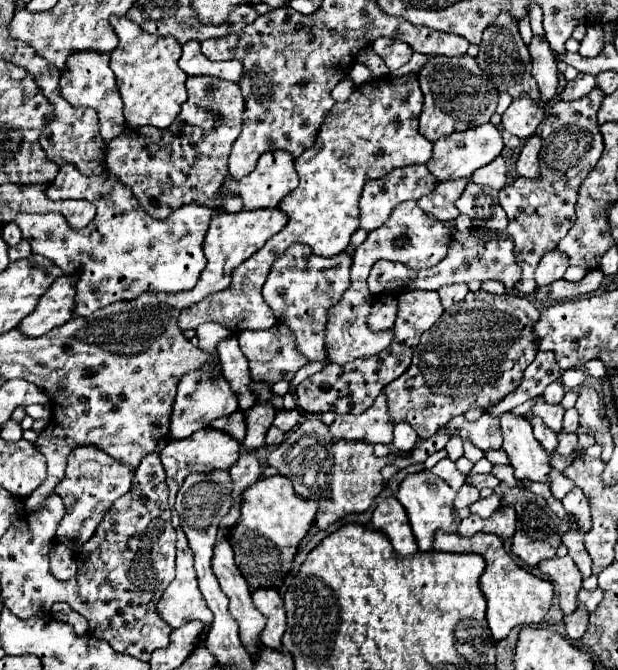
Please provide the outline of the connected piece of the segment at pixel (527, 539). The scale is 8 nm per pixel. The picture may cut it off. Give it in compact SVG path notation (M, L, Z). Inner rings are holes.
M503 482L499 486L495 486L495 492L503 498L503 506L511 506L517 512L517 532L515 532L513 544L511 544L513 554L517 558L521 558L527 566L537 566L541 560L553 558L557 552L557 546L561 544L561 538L557 534L559 518L551 512L545 498L537 496L529 490L523 490L523 488L511 488Z

